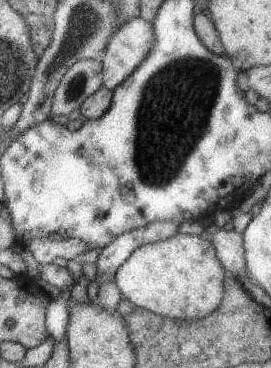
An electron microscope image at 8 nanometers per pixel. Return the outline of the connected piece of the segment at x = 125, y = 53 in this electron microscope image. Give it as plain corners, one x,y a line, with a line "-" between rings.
139,17
124,22
108,38
101,61
102,86
113,90
142,62
154,43
152,25

